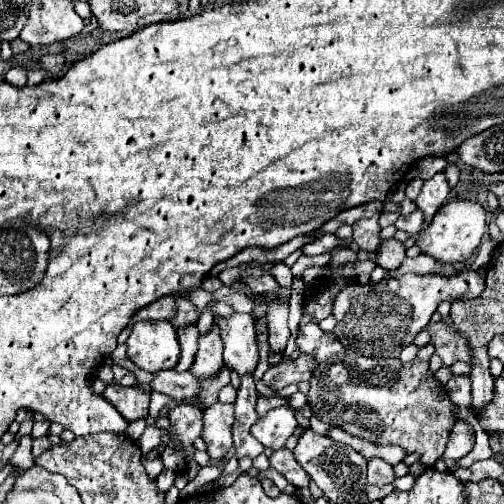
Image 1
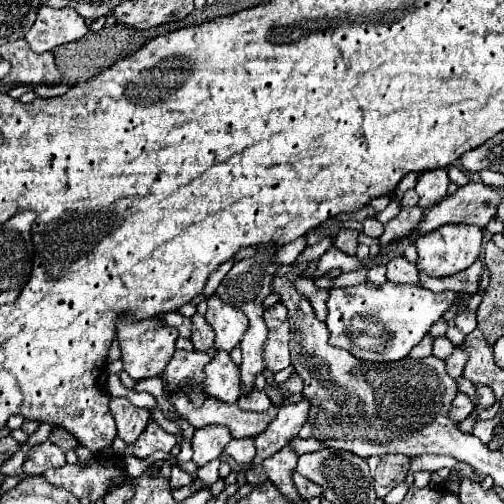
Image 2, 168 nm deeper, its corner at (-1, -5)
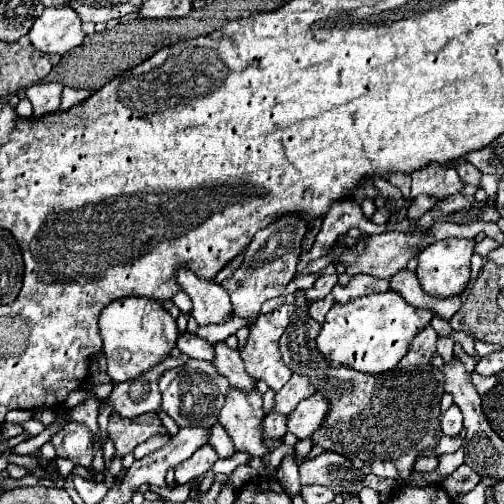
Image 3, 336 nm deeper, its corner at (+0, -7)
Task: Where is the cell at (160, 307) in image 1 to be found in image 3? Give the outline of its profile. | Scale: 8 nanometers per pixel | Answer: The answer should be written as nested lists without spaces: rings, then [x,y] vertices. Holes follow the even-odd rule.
[[[186,332],[180,340],[178,340],[178,350],[184,352],[190,358],[198,358],[198,360],[208,360],[214,362],[214,346],[208,344],[206,340],[198,338],[196,334]]]

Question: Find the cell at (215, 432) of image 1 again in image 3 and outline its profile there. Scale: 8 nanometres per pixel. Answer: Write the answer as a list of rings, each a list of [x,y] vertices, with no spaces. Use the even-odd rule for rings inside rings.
[[[210,444],[198,448],[198,452],[194,452],[194,456],[190,456],[188,460],[184,460],[182,464],[178,464],[174,468],[176,484],[188,484],[190,480],[200,478],[214,466],[216,460],[218,460],[218,454]]]

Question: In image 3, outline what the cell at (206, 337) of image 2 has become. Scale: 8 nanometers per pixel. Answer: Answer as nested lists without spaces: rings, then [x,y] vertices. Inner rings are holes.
[[[218,342],[214,346],[214,350],[216,350],[216,360],[214,360],[216,370],[222,376],[226,376],[234,388],[238,388],[242,392],[252,392],[256,388],[256,380],[252,376],[248,376],[248,372],[244,370],[238,350],[230,350],[224,342]]]

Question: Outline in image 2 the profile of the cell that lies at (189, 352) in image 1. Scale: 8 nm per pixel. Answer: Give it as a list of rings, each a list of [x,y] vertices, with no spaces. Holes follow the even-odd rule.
[[[177,350],[165,368],[163,376],[167,378],[167,388],[181,388],[191,402],[201,404],[205,398],[203,390],[203,366],[211,360],[207,352],[187,352],[187,350]]]

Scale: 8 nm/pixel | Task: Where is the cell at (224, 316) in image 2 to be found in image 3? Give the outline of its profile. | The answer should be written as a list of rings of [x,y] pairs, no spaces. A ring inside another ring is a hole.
[[[178,270],[176,282],[180,290],[184,290],[190,300],[192,300],[192,318],[200,324],[222,324],[230,318],[232,314],[232,304],[226,294],[226,290],[212,282],[212,280],[202,280],[194,276],[192,270]]]

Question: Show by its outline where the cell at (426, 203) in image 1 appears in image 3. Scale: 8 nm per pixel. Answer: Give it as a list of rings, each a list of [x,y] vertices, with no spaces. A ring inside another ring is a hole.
[[[430,164],[426,168],[420,168],[410,174],[412,176],[412,198],[418,194],[428,196],[452,196],[460,194],[464,188],[464,182],[458,178],[456,170],[442,164]]]

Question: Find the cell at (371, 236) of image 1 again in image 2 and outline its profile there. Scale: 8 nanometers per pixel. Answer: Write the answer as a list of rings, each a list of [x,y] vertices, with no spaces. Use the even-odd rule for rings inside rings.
[[[341,230],[335,238],[333,238],[333,246],[335,248],[339,248],[339,250],[343,250],[345,254],[351,254],[351,256],[355,256],[355,252],[357,252],[357,246],[359,246],[359,230]]]

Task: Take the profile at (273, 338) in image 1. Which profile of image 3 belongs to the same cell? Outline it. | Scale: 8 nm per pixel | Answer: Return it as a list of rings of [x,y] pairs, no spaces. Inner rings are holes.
[[[282,304],[276,310],[258,316],[256,322],[250,326],[250,336],[244,344],[244,348],[240,348],[240,356],[246,364],[246,372],[256,378],[256,380],[264,380],[274,392],[278,392],[292,376],[292,372],[286,368],[280,350],[278,350],[278,340],[282,336],[282,332],[286,330],[286,326],[290,324],[290,316],[296,312],[296,304]]]

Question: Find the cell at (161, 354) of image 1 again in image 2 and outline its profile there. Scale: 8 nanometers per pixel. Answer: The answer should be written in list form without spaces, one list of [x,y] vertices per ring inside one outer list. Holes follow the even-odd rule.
[[[157,318],[141,320],[141,322],[119,320],[117,322],[117,338],[119,338],[121,352],[123,352],[121,358],[125,362],[125,372],[133,380],[159,376],[165,370],[167,362],[171,362],[171,356],[175,354],[175,340],[177,340],[177,336],[179,336],[179,332],[175,328],[161,324]]]

